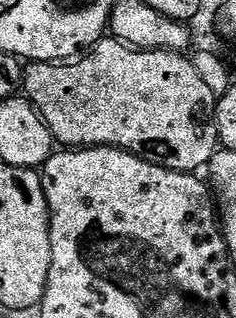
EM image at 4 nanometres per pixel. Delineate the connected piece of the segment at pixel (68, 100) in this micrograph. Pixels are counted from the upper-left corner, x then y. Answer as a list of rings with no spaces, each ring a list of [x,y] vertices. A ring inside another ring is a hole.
[[[102,39],[72,63],[34,61],[26,64],[23,93],[41,114],[54,142],[61,147],[108,145],[110,149],[126,149],[164,169],[192,174],[204,170],[219,149],[219,97],[207,87],[188,56],[168,53],[166,49],[134,49],[116,39]]]

